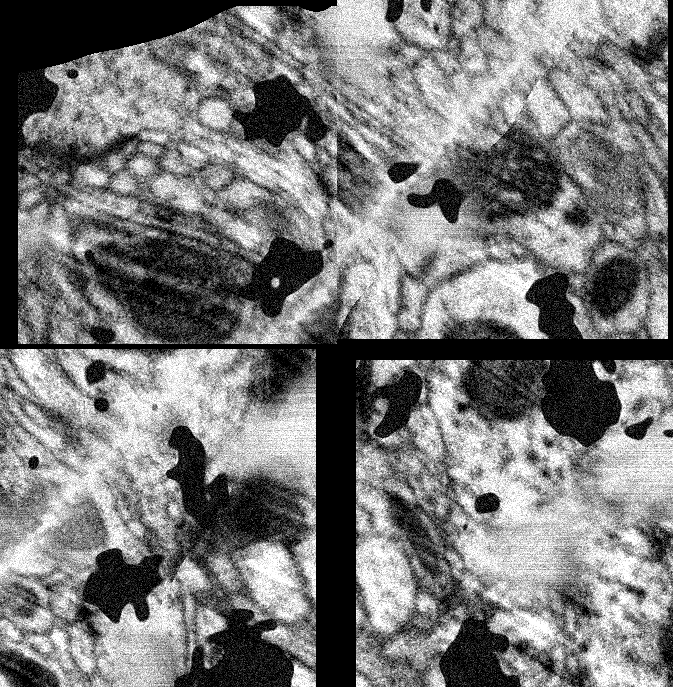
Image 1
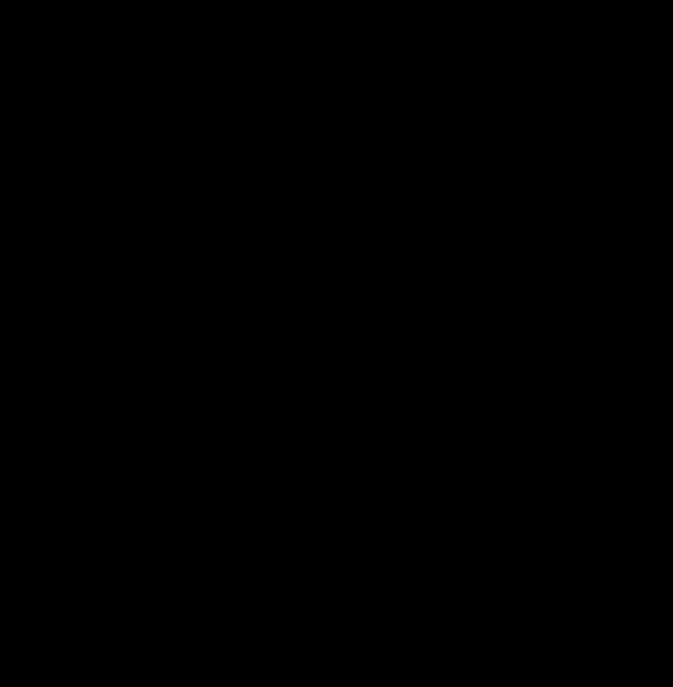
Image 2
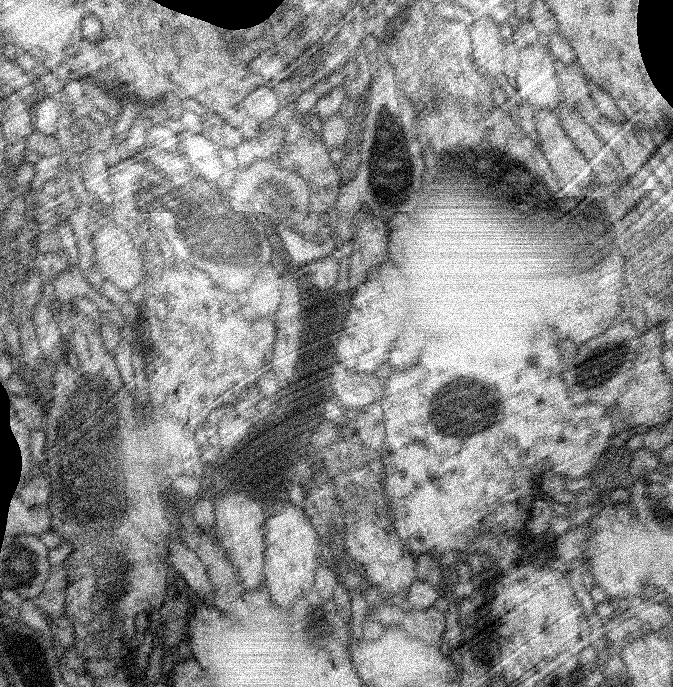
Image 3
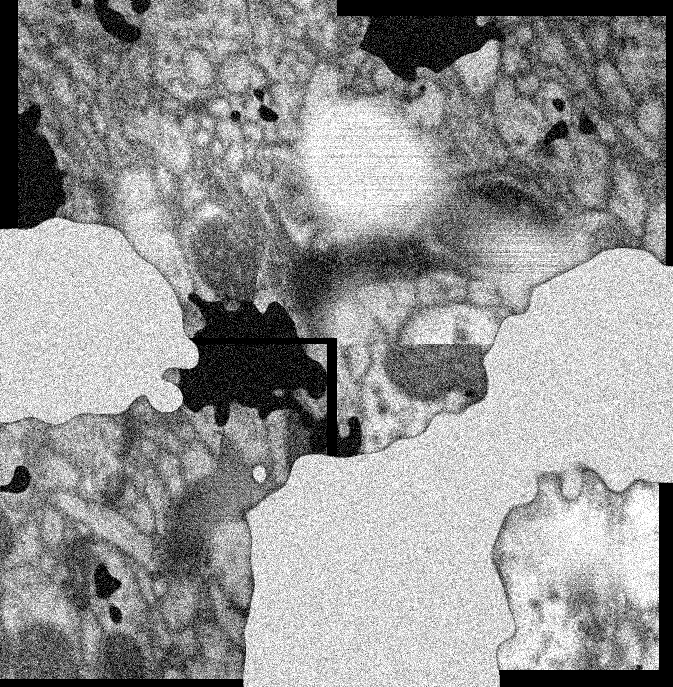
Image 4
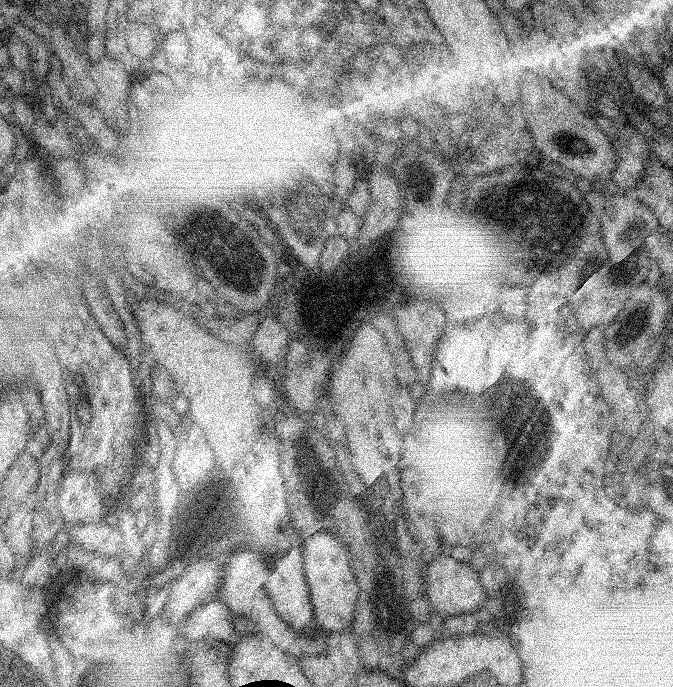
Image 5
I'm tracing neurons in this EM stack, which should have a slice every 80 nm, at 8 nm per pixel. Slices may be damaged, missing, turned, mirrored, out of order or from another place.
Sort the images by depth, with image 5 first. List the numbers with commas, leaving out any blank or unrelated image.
5, 4, 1, 3

